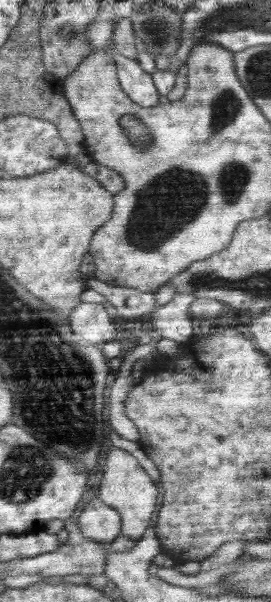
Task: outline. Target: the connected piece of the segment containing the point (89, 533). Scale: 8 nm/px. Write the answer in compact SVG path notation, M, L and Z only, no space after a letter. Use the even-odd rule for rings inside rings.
M97 495L88 499L76 525L83 537L105 545L115 540L115 536L121 532L119 512L107 506Z

